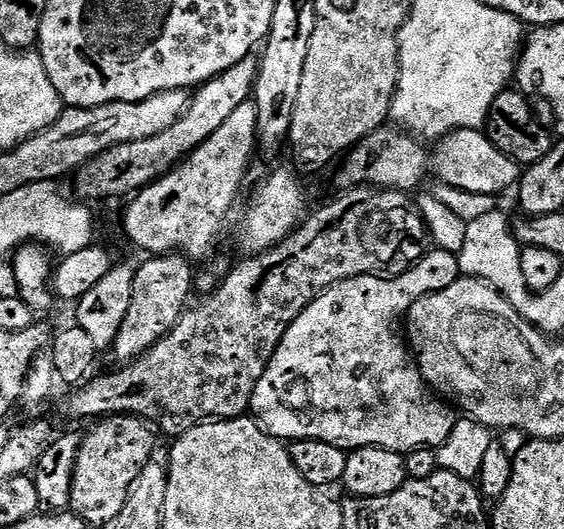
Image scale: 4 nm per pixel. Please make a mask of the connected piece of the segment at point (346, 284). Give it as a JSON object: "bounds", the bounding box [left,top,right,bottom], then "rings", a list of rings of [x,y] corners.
{"bounds":[249,247,460,455],"rings":[[[433,247],[418,265],[412,265],[403,275],[352,277],[319,294],[297,316],[295,323],[287,327],[287,335],[283,335],[275,355],[271,355],[263,379],[255,383],[249,404],[253,420],[278,441],[292,443],[315,439],[346,451],[383,447],[404,455],[411,449],[444,444],[459,420],[458,414],[423,379],[403,336],[402,321],[419,298],[451,287],[460,276],[457,254]]]}

